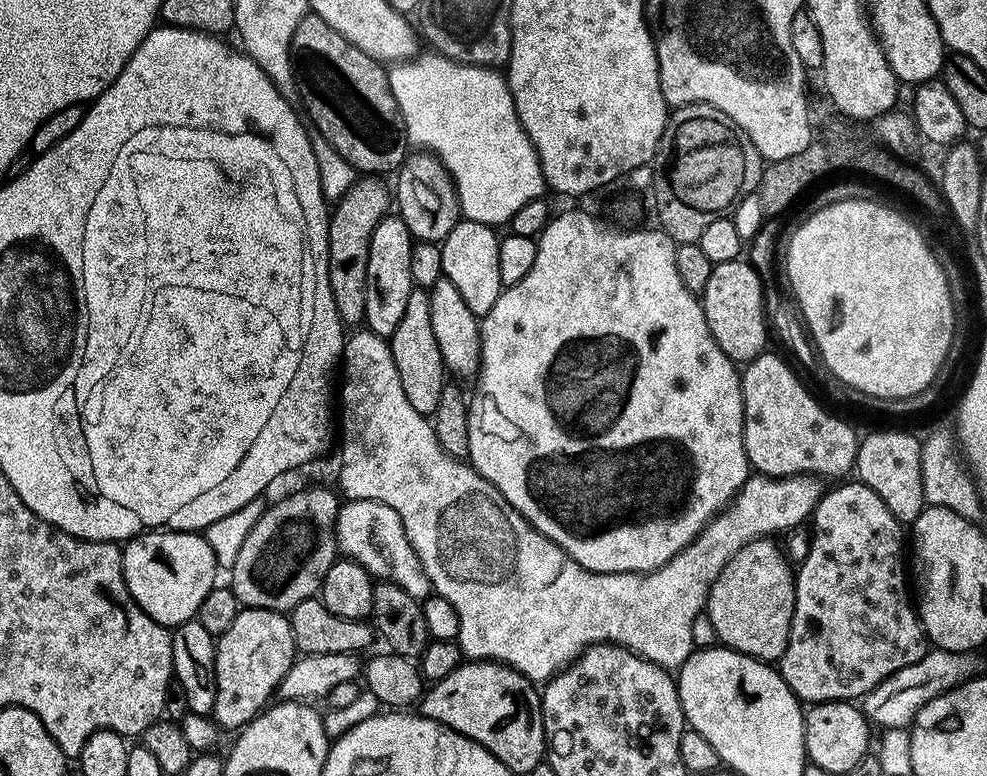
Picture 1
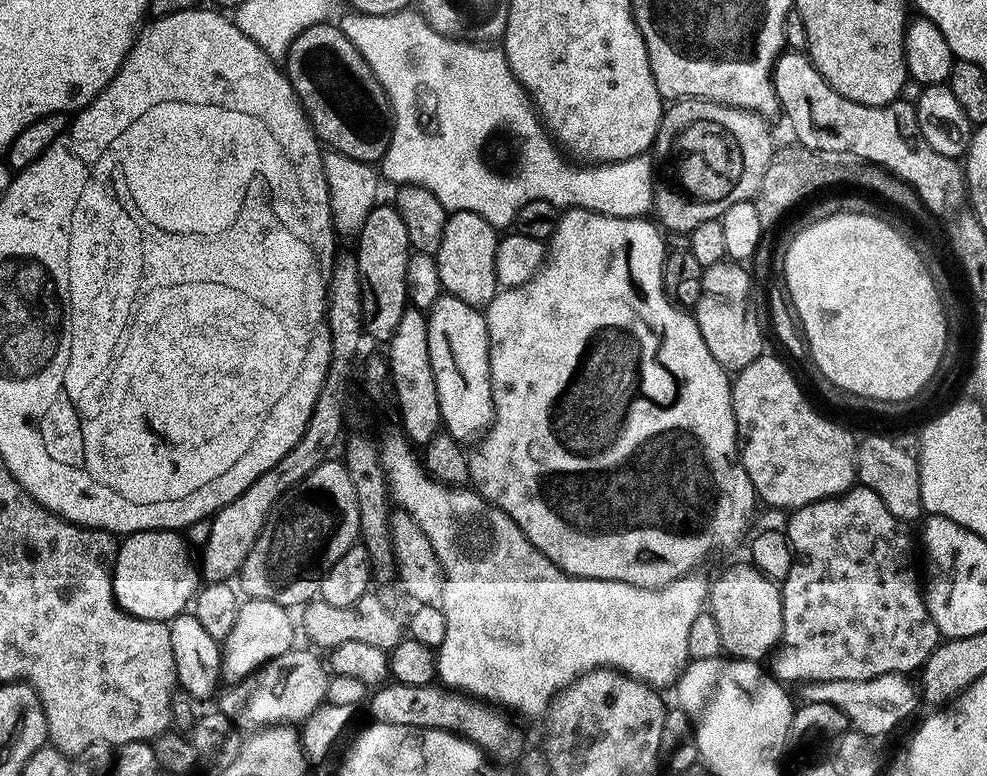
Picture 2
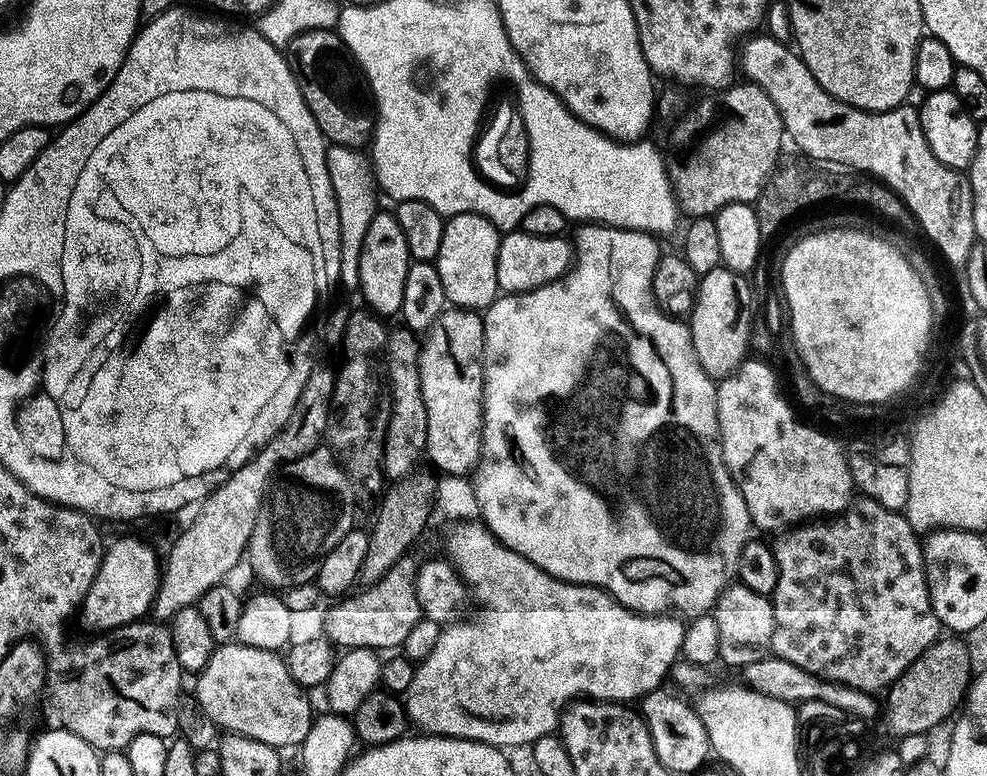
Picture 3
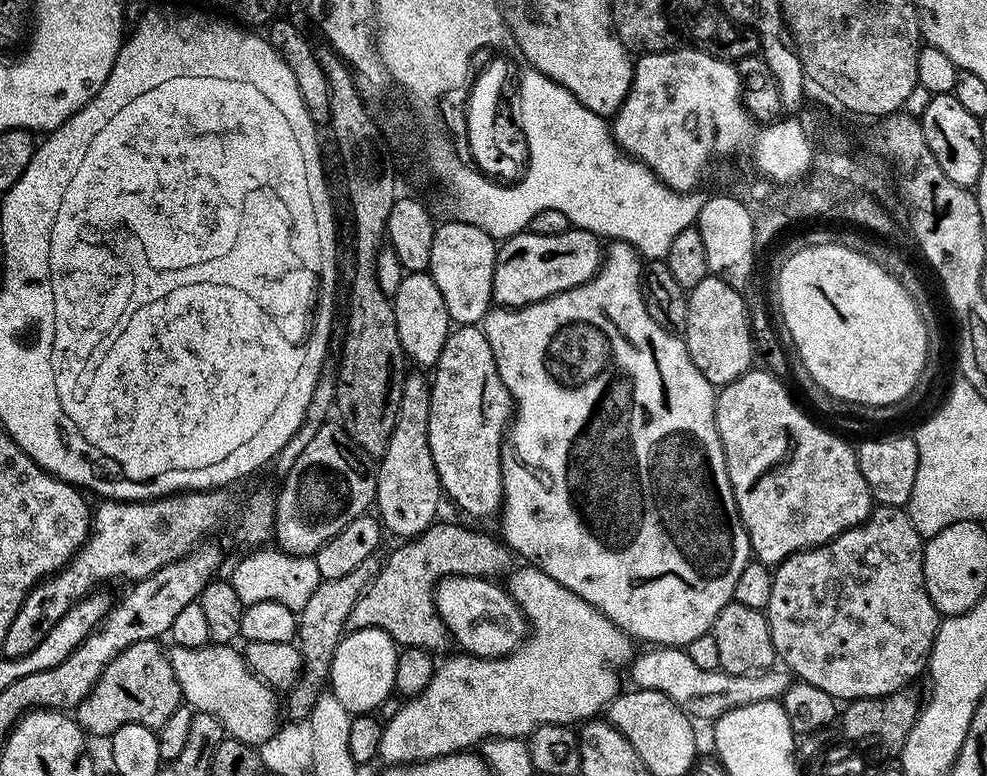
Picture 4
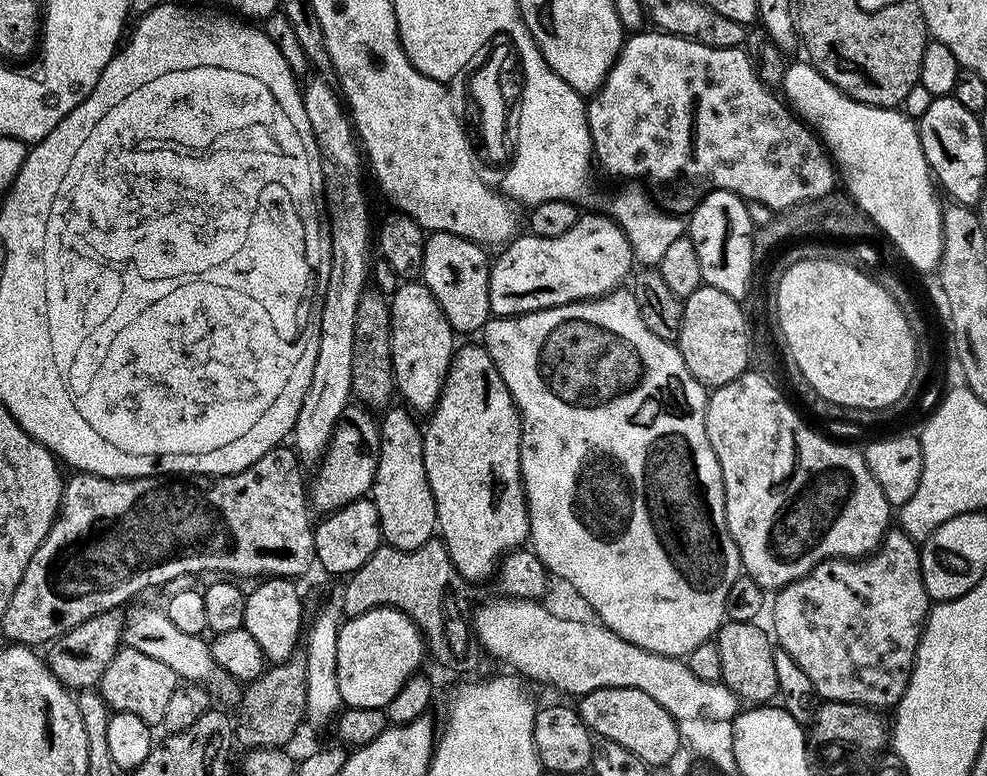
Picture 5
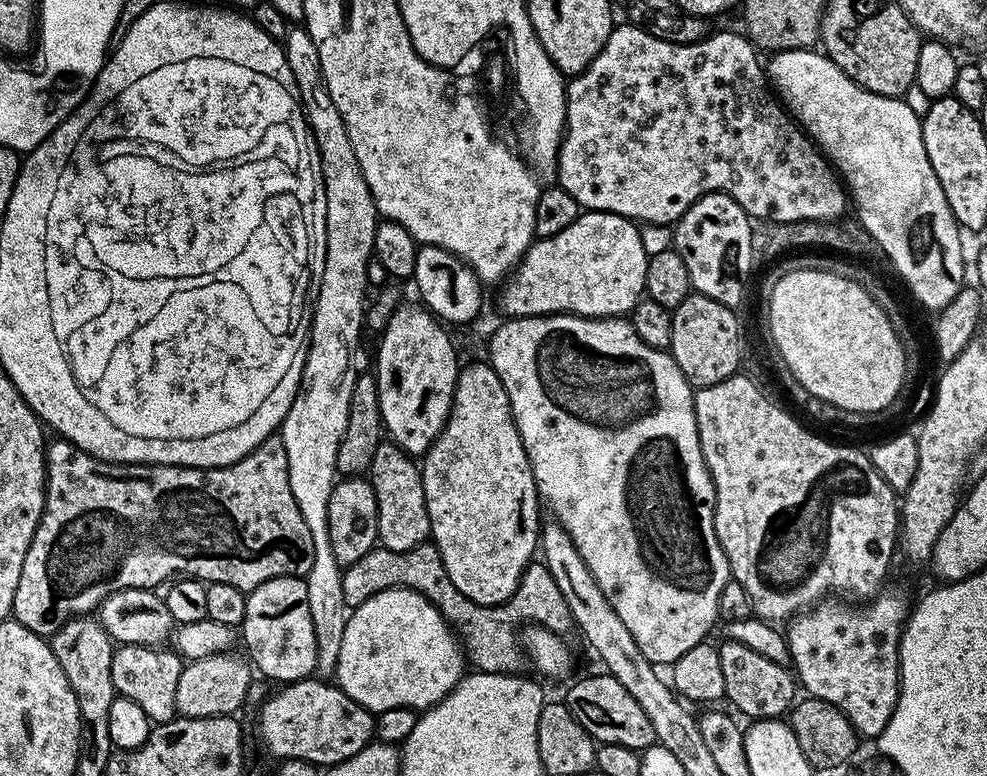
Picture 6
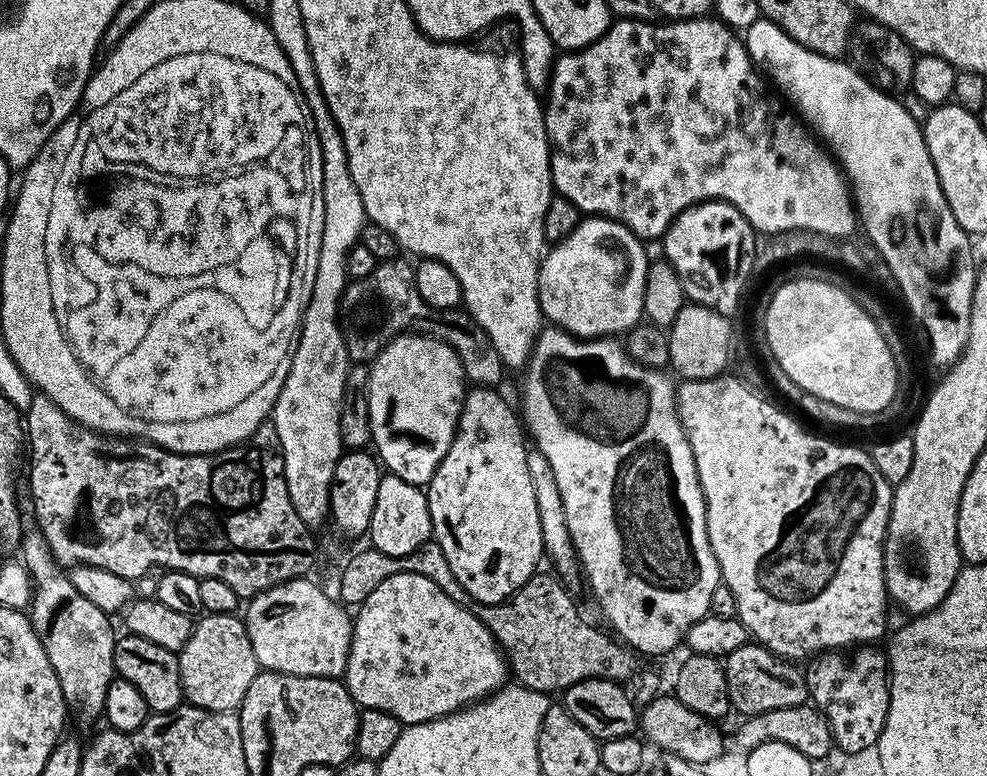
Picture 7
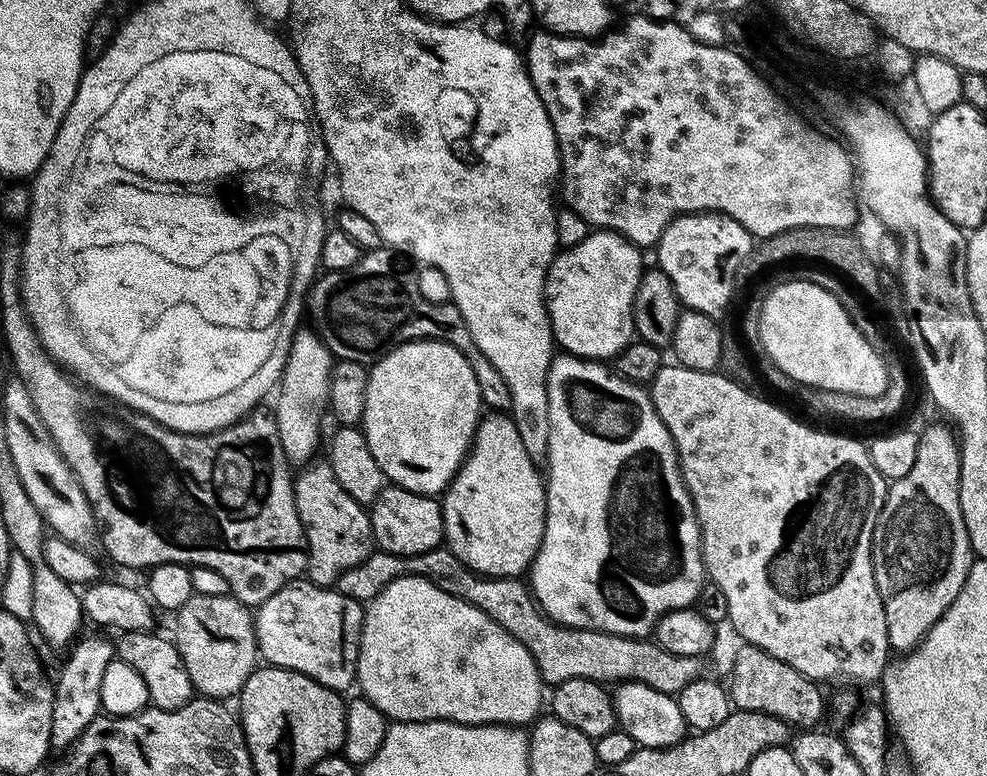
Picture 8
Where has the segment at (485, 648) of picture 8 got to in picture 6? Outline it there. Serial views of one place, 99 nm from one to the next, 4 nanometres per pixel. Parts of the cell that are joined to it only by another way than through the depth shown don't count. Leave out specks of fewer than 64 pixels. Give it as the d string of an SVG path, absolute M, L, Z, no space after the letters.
M412 588L382 590L352 609L350 622L346 622L346 635L342 638L342 650L338 650L335 683L351 700L373 714L395 708L432 708L447 698L466 675L464 652L455 634L444 613L420 592Z

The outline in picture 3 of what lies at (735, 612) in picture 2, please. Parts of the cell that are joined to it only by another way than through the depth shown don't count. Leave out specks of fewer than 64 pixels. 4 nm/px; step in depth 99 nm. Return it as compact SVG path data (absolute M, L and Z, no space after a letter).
M733 582L716 599L714 615L718 622L720 660L723 663L728 663L736 670L743 670L746 666L750 666L750 662L758 662L771 653L774 610L767 595L760 595L741 582Z

